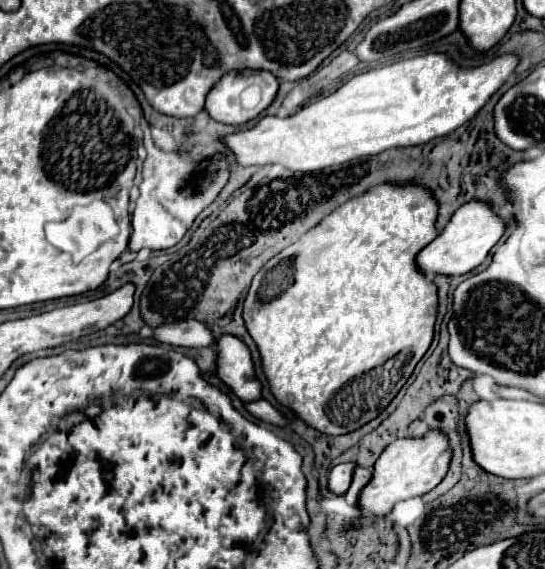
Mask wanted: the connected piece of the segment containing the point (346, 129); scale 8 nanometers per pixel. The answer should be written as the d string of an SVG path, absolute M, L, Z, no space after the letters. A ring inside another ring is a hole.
M428 52L358 74L334 94L304 106L294 116L264 116L252 128L220 140L240 166L280 164L294 172L316 172L394 146L426 144L472 120L516 72L518 64L520 56L514 52L476 68L464 68L444 52Z

